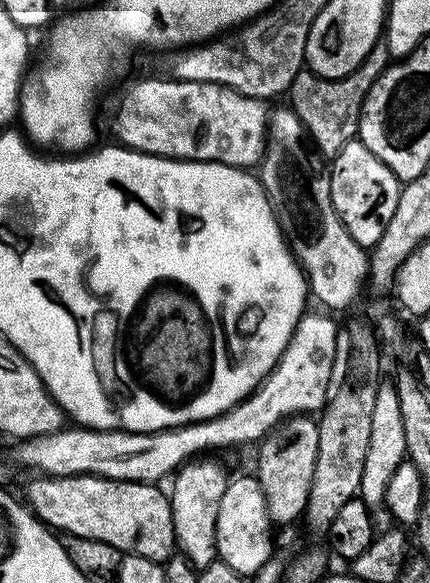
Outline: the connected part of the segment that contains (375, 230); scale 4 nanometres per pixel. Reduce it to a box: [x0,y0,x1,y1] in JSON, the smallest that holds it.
[330,139,402,250]

